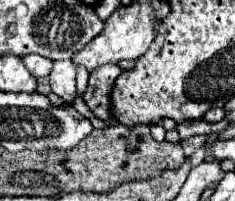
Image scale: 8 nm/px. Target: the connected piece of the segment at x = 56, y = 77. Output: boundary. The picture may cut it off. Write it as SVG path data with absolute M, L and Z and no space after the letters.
M52 61L52 73L50 73L50 87L56 95L60 95L66 103L72 103L76 97L76 69L72 61Z

